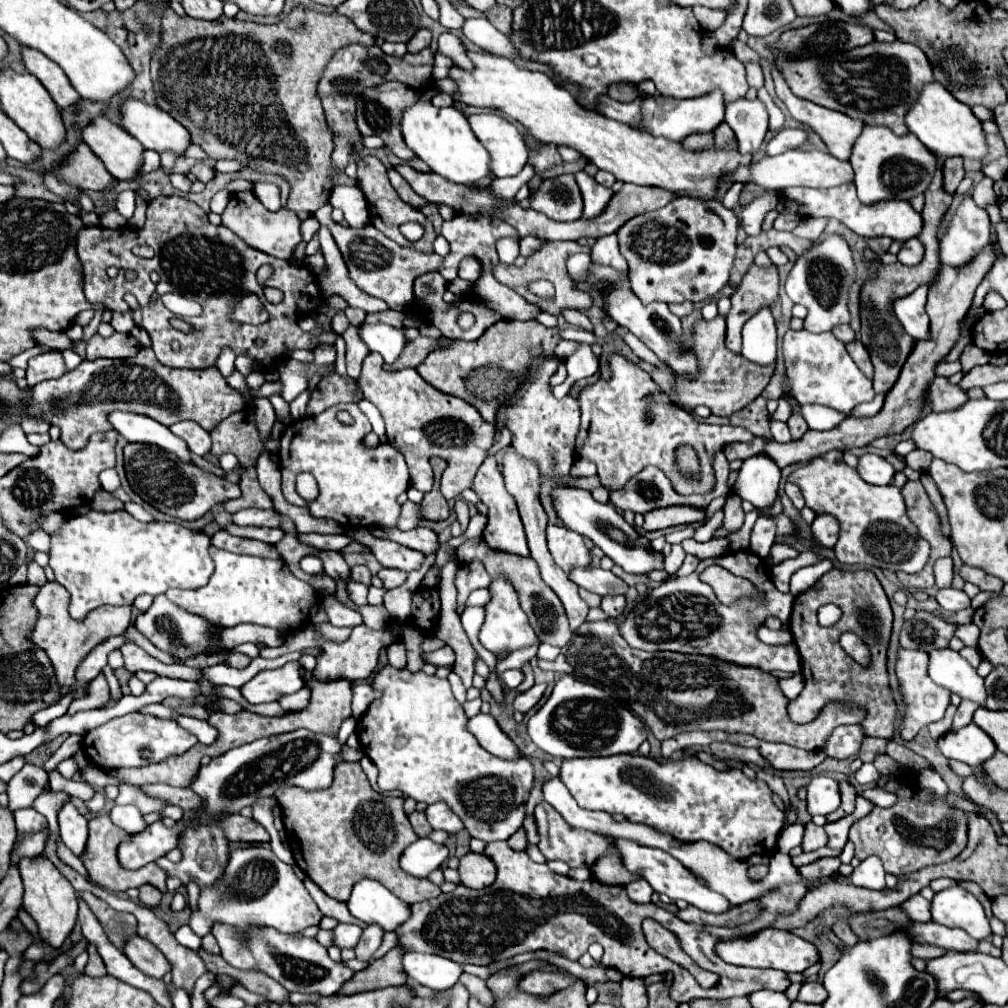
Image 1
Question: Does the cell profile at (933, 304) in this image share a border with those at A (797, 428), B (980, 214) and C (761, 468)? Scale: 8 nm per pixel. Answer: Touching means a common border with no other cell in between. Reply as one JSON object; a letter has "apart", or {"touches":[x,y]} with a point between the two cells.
{"A":{"touches":[800,437]},"B":{"touches":[970,259]},"C":{"touches":[766,456]}}

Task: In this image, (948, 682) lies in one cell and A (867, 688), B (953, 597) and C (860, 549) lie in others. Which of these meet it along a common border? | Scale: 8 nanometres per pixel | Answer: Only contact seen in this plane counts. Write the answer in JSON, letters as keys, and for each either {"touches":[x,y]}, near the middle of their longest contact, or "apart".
{"A":"apart","B":"apart","C":"apart"}

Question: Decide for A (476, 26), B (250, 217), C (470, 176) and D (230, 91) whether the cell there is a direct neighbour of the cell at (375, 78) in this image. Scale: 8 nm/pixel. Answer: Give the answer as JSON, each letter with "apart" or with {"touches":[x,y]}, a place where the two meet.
{"A":"apart","B":"apart","C":{"touches":[427,87]},"D":{"touches":[321,100]}}

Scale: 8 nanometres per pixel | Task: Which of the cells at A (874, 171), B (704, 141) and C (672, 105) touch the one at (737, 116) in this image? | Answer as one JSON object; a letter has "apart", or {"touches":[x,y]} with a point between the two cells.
{"A":"apart","B":"apart","C":{"touches":[723,112]}}

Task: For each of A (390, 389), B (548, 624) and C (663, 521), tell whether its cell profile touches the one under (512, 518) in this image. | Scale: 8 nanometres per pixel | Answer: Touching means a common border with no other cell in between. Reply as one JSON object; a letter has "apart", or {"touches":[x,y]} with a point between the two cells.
{"A":{"touches":[476,473]},"B":{"touches":[501,550]},"C":"apart"}

